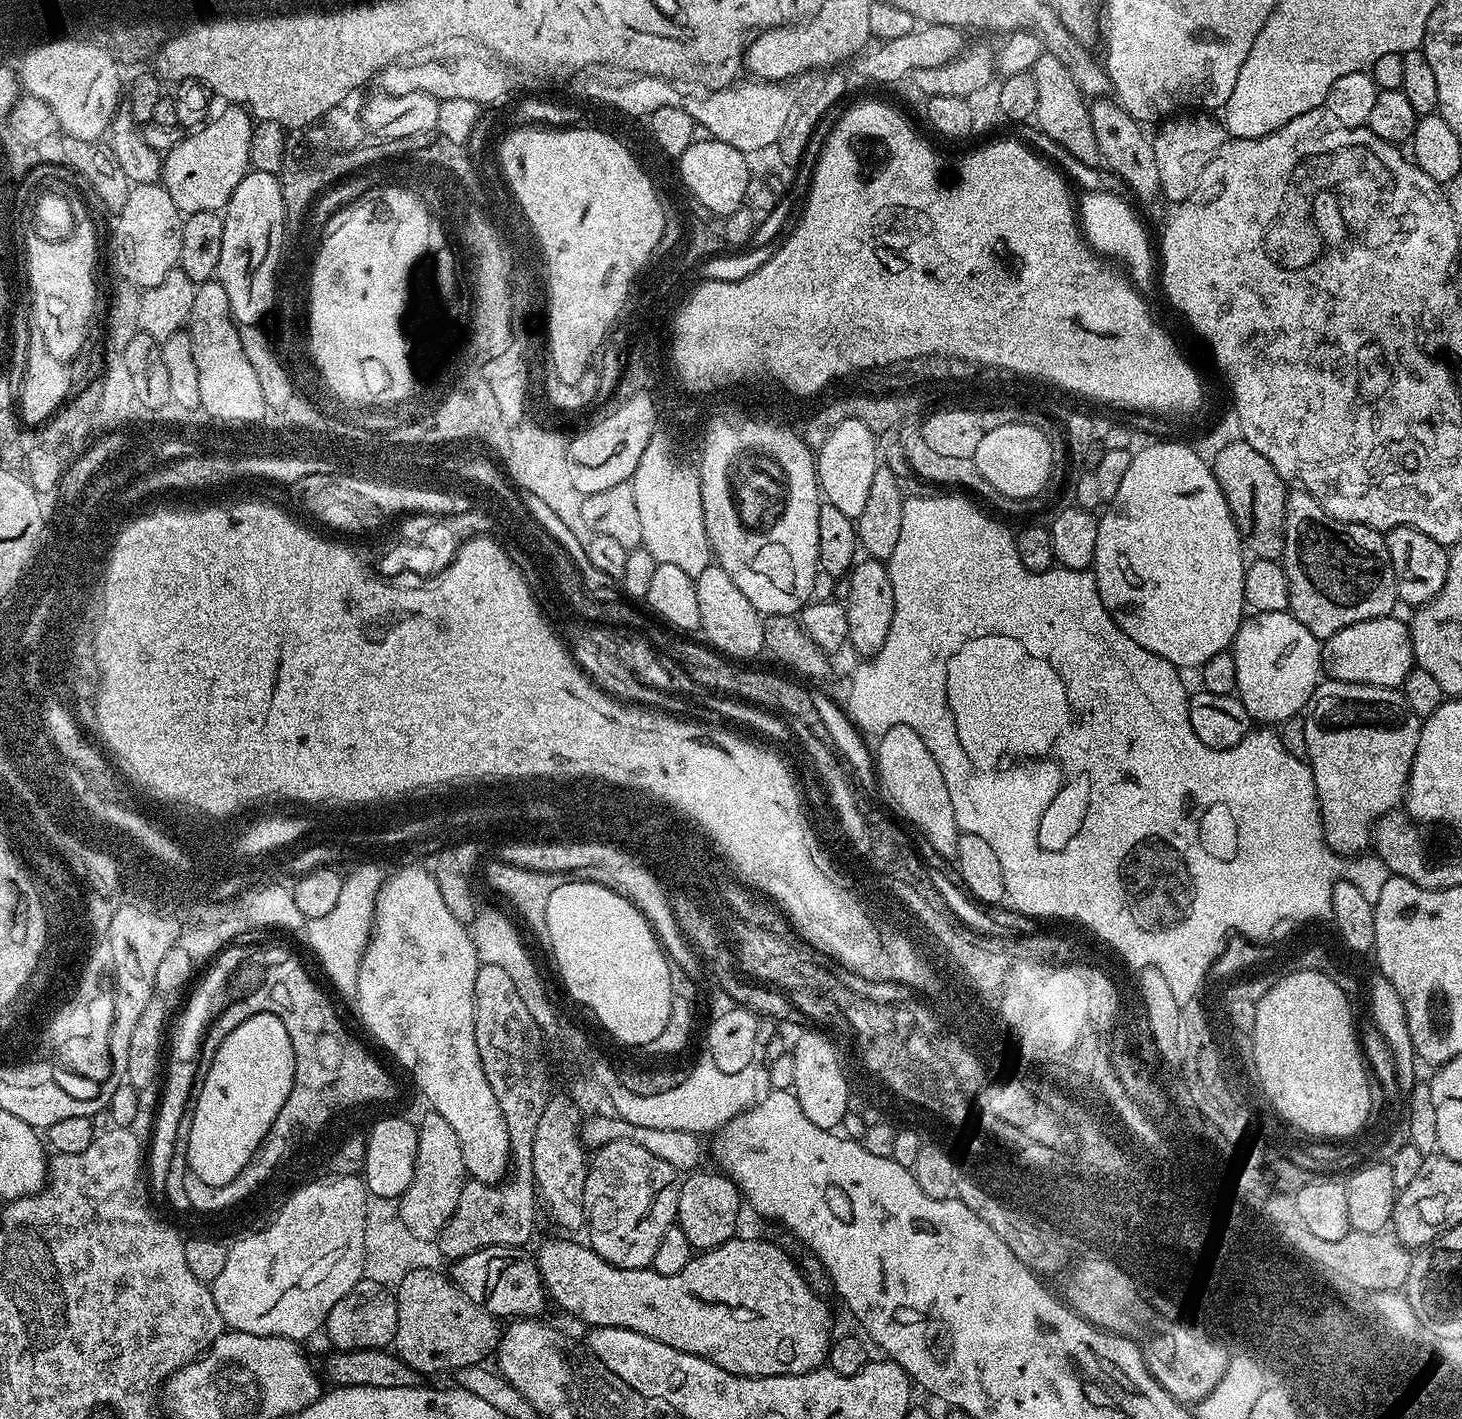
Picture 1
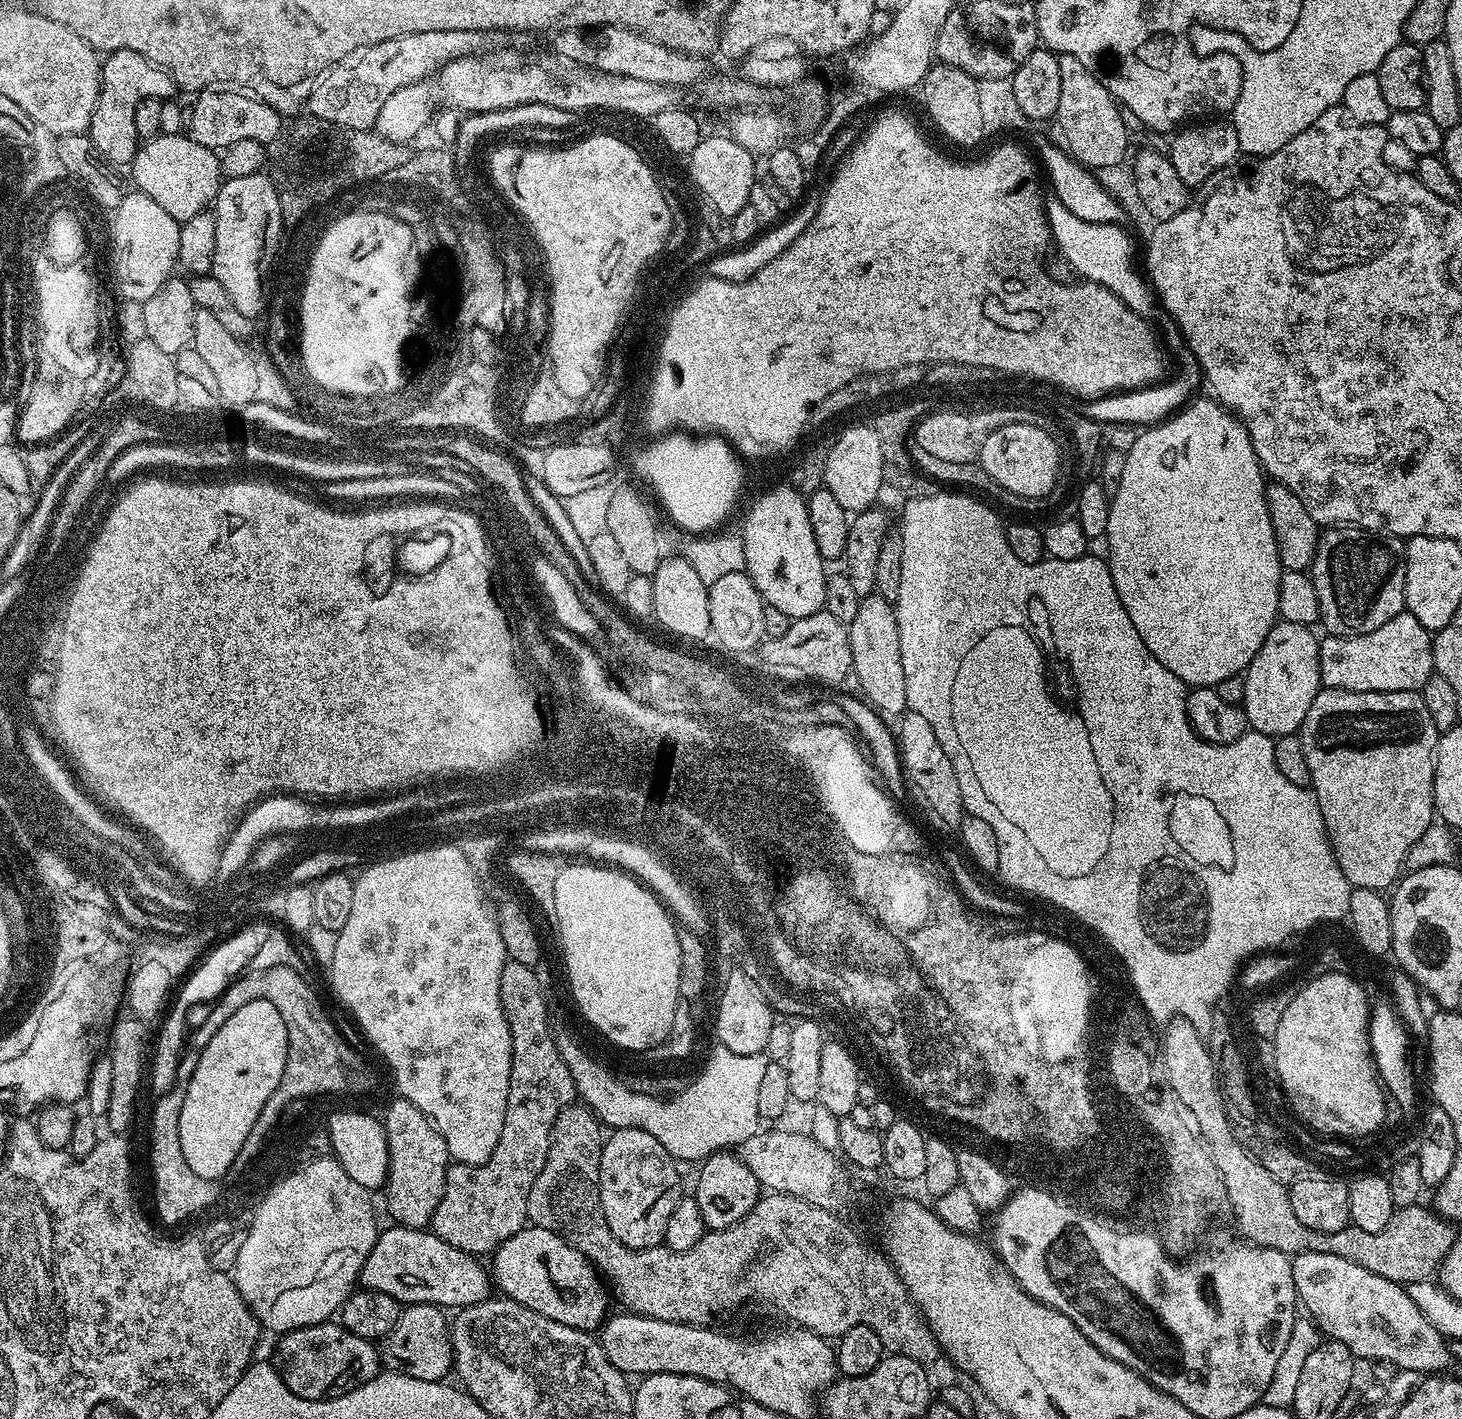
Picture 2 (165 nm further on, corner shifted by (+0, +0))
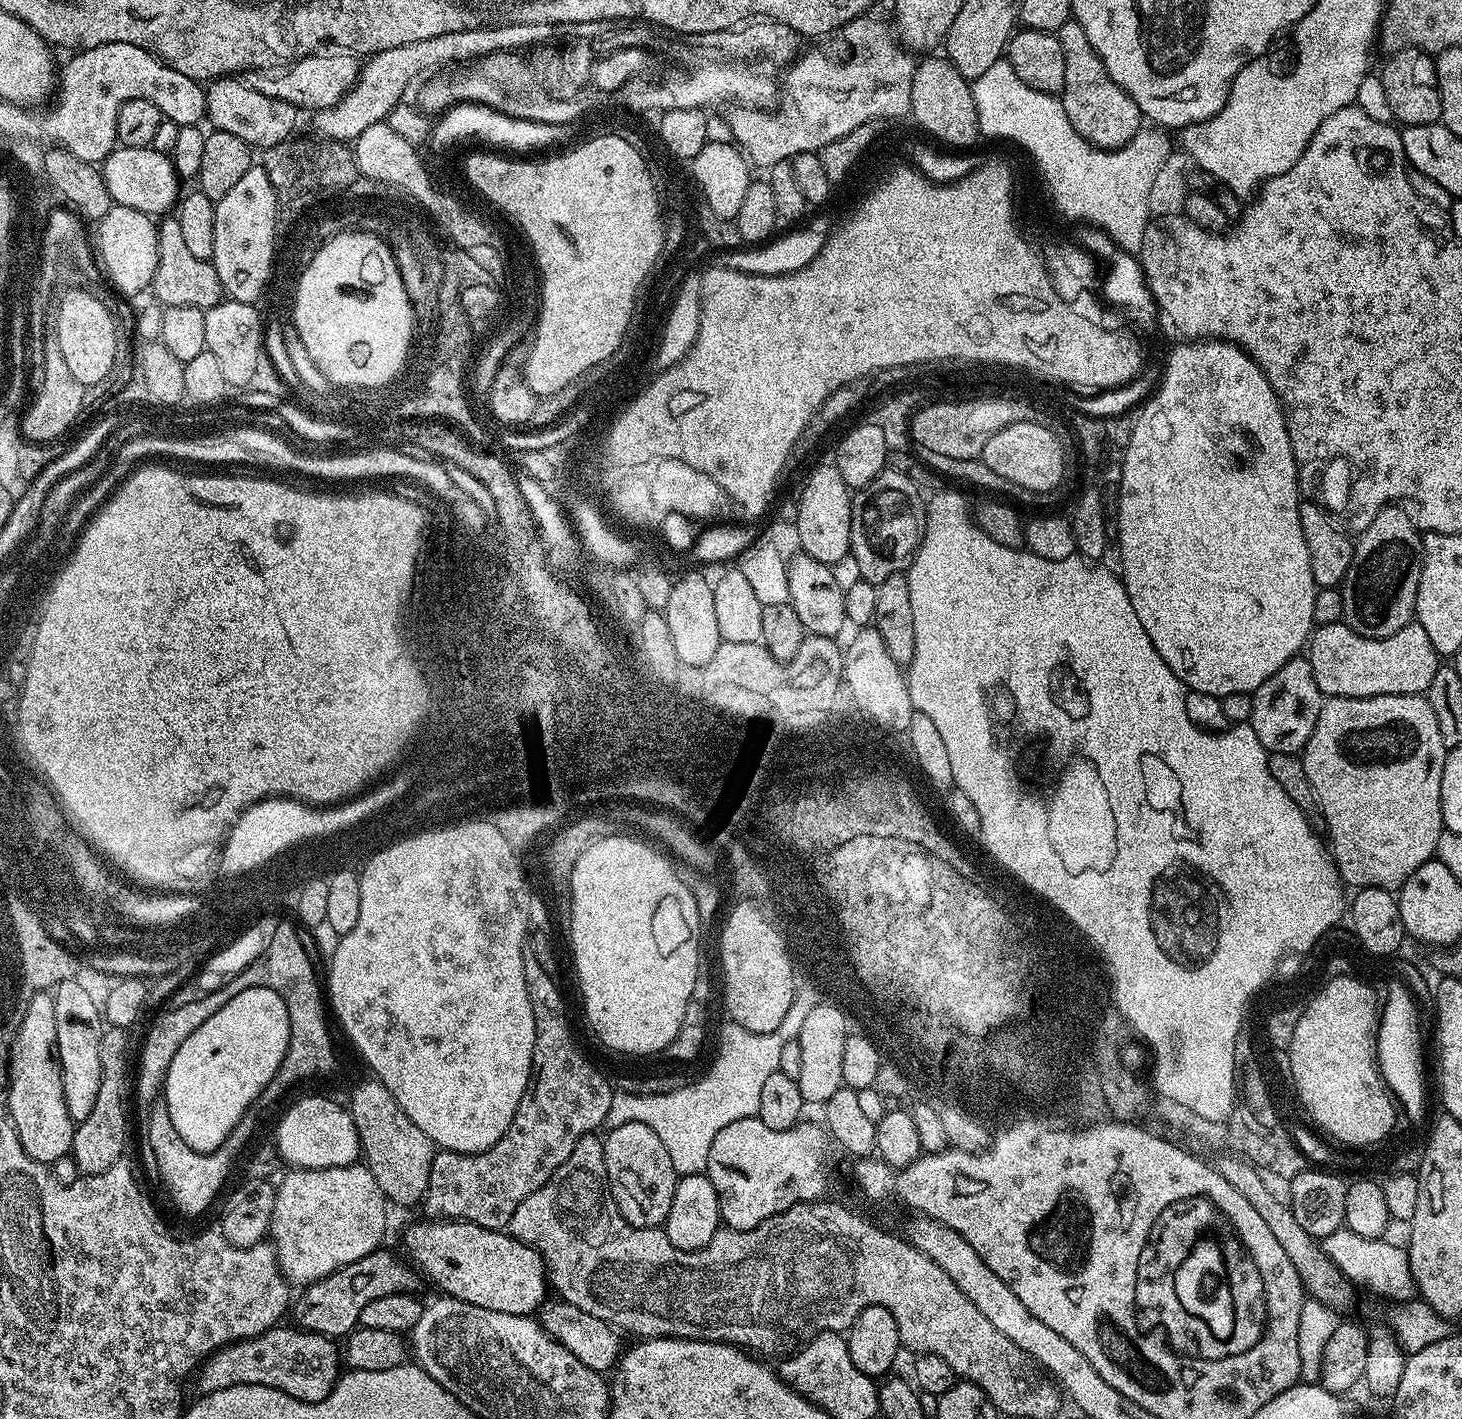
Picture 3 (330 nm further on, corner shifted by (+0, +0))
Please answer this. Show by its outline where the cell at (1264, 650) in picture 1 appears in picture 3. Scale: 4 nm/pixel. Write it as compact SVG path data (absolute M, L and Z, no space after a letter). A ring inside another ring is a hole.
M1306 658L1288 660L1282 670L1266 678L1266 682L1262 682L1262 686L1252 693L1254 710L1250 723L1254 734L1258 734L1258 742L1262 742L1270 754L1303 753L1310 734L1314 734L1314 726L1325 699L1318 690L1318 682L1314 682L1314 670L1310 670L1310 662Z

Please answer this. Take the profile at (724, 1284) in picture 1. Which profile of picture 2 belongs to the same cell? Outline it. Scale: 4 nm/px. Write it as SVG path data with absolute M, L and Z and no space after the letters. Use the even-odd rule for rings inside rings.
M525 1226L514 1238L502 1242L491 1260L491 1279L507 1299L546 1318L554 1318L554 1322L562 1322L562 1326L595 1333L609 1315L610 1292L596 1265L550 1230Z

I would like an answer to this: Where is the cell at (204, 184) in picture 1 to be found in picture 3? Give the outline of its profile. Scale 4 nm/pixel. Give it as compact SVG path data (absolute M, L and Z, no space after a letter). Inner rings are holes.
M117 146L113 148L110 155L104 159L102 171L104 173L104 181L106 182L106 190L110 190L110 198L113 204L130 206L130 210L145 212L147 216L153 218L163 217L177 207L178 197L181 195L180 187L182 187L182 181L180 177L176 175L176 168L172 164L171 155L157 152L153 147L121 148Z

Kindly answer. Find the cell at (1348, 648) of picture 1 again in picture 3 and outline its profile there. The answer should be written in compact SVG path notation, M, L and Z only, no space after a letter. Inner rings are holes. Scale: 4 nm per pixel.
M1343 622L1319 625L1319 627L1313 631L1306 645L1306 659L1310 662L1310 670L1314 670L1314 682L1318 682L1318 690L1325 698L1330 696L1345 696L1346 698L1366 698L1367 696L1419 696L1427 693L1428 687L1430 686L1430 678L1434 678L1438 667L1438 657L1434 646L1430 646L1430 637L1426 634L1426 630L1422 630L1422 626L1415 622L1402 626L1402 630L1398 630L1392 636L1387 636L1386 638L1366 638Z

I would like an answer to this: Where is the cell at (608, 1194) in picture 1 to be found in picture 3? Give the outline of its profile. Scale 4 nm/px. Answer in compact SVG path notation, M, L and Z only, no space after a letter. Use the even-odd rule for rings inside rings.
M626 1122L626 1126L611 1129L603 1137L604 1157L608 1171L608 1185L612 1187L612 1196L616 1200L618 1210L626 1222L635 1228L658 1228L663 1225L664 1219L670 1214L670 1202L674 1202L674 1190L678 1179L674 1170L674 1162L670 1162L670 1154L666 1154L666 1146L662 1146L662 1138L650 1130L642 1122Z

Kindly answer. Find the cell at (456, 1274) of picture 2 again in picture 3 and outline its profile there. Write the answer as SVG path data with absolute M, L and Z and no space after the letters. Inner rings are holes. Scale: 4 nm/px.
M377 1250L366 1254L366 1258L358 1258L358 1262L350 1262L334 1274L307 1285L297 1300L295 1297L290 1308L290 1316L296 1319L293 1320L295 1327L305 1332L343 1338L359 1325L362 1306L377 1298L386 1298L386 1294L415 1293L416 1287L422 1284L419 1271L407 1259L399 1260L394 1253L384 1251Z

